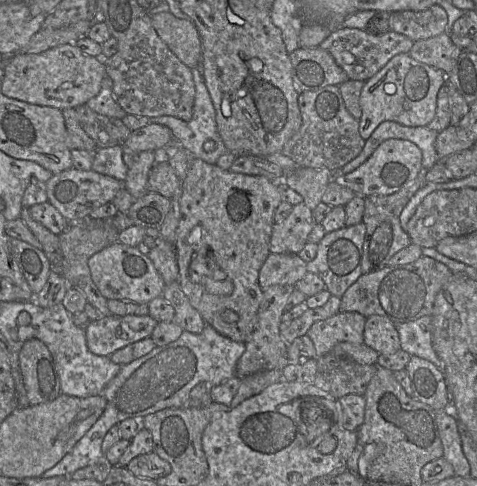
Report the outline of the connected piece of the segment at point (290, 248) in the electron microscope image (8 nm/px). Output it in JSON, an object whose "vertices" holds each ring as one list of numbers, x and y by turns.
{"vertices":[[304,203,297,204,292,207,288,217,279,223,274,223,270,238,270,253,276,254,298,254,308,243,308,236,315,226,315,221,310,210]]}

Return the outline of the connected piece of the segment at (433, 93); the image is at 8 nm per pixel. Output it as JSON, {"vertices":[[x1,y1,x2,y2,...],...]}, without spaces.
{"vertices":[[408,53,395,55,364,83,359,100,361,138,367,140,384,121,393,121,408,127,427,126,435,116,437,94,444,86,446,76,442,71,414,60]]}

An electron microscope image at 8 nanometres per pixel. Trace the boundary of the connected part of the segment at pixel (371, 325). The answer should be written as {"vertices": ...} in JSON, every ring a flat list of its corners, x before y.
{"vertices":[[371,315,366,318,364,344,379,354,391,354,401,349,399,333,394,322,380,315]]}

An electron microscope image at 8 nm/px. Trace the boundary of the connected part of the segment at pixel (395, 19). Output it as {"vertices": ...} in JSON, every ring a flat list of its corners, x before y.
{"vertices":[[438,4,421,11,405,10,389,15,390,31,405,35,414,42,448,32,447,22,447,13]]}

